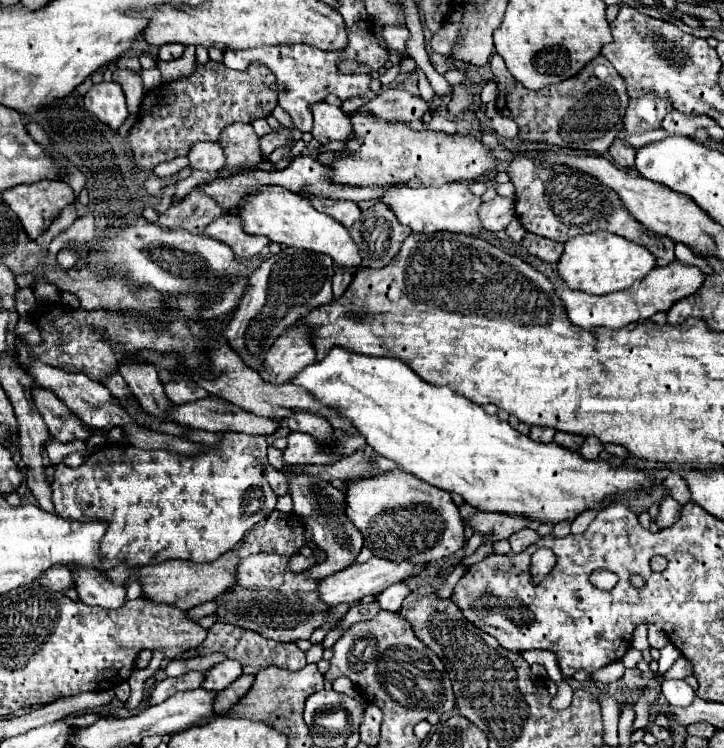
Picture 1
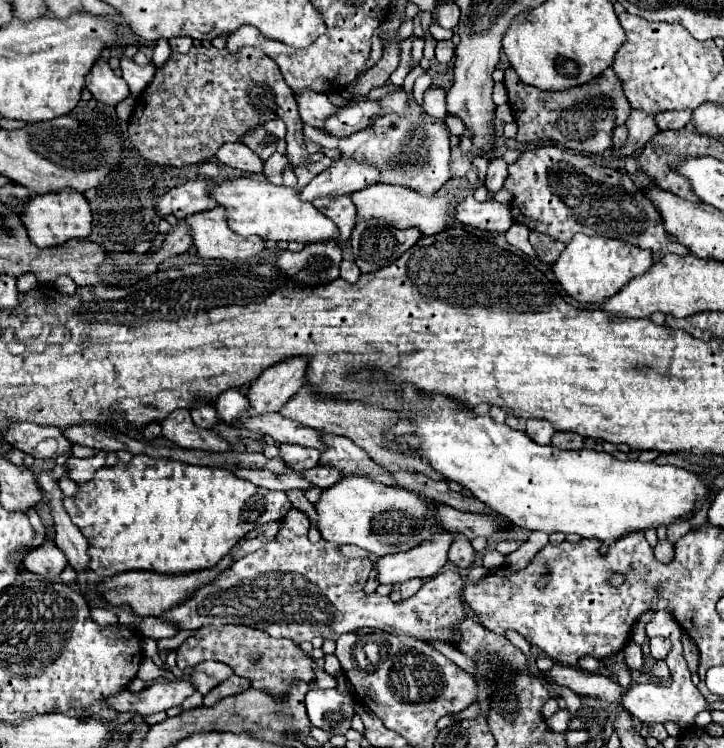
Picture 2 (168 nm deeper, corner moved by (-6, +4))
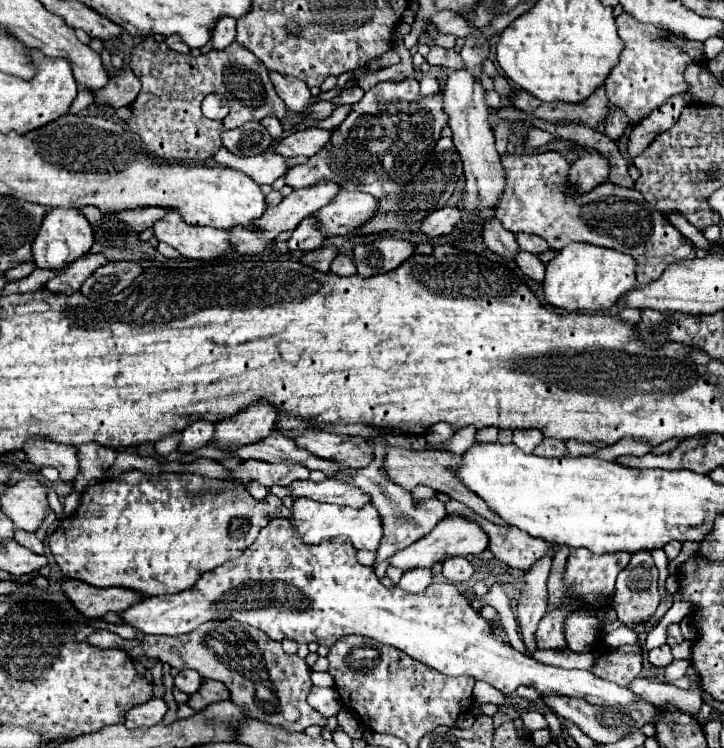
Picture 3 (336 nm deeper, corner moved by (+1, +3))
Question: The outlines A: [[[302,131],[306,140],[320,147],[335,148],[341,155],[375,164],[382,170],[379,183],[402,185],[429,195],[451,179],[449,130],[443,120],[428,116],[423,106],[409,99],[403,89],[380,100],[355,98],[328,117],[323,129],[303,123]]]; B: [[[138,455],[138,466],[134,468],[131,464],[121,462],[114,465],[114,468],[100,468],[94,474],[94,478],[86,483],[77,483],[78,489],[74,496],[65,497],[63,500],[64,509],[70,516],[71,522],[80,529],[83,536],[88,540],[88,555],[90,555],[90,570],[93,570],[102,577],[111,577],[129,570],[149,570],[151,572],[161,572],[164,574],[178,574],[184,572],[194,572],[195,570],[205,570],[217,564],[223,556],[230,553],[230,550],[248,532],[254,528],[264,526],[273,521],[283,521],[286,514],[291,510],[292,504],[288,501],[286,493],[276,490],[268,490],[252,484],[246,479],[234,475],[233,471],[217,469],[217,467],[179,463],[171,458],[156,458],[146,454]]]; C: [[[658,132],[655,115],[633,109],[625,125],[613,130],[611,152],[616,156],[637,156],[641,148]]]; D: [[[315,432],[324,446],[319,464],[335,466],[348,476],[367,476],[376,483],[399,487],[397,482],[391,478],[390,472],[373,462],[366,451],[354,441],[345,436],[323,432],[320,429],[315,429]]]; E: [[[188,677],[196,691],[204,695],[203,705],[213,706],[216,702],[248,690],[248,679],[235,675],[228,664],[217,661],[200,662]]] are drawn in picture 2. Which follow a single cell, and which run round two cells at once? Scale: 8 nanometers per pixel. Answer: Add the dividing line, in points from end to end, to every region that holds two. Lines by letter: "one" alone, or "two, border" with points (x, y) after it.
A: two, border (379, 100), (379, 114), (369, 126), (360, 131), (338, 137), (322, 130)
B: one
C: two, border (625, 125), (628, 132), (625, 141), (618, 148), (611, 150)
D: one
E: two, border (234, 675), (230, 675), (204, 695)

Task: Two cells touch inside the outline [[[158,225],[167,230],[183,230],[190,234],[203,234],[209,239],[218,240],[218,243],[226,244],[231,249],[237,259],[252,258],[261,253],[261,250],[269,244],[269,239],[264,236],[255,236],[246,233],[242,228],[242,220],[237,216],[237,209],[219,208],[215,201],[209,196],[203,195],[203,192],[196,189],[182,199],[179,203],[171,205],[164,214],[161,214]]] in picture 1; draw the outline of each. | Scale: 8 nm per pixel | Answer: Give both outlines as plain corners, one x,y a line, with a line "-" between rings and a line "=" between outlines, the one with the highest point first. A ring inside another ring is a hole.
193,189
179,203
171,205
164,214
158,216
158,225
167,230
183,230
199,235
203,233
203,228
206,228
207,224
222,216
223,213
237,214
237,209
219,208
209,196
=
223,213
206,225
202,234
209,239
218,240
218,243
226,244
239,260
260,254
261,250
269,244
269,239
264,236
246,233
242,228
240,216
234,213

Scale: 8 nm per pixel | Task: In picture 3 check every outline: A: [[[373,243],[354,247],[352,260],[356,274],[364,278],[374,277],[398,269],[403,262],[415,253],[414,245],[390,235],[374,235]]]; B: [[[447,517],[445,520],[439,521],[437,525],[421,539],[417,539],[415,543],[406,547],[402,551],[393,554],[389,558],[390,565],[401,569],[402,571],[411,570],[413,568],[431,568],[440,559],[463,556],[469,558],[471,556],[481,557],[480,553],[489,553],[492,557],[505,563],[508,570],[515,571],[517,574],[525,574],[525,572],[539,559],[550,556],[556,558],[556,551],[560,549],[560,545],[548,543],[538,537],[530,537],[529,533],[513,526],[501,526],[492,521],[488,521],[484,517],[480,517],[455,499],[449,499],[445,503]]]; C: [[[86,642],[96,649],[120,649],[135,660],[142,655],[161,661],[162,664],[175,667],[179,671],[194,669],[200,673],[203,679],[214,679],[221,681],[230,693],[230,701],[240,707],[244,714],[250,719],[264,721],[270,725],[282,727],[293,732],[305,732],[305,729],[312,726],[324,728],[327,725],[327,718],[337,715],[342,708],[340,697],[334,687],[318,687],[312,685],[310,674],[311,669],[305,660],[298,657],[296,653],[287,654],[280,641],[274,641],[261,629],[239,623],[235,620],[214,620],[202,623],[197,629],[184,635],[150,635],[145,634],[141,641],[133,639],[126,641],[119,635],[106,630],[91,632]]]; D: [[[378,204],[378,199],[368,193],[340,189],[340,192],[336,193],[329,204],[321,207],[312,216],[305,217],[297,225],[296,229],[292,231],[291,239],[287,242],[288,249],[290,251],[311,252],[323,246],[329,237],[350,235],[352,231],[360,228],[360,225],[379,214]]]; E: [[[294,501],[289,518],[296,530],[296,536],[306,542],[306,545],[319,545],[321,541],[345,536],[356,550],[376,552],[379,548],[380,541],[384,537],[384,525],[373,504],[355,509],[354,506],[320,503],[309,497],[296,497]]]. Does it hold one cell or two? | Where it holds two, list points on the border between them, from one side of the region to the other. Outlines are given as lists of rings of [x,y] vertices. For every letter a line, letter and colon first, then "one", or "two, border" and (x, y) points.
A: one
B: two, border (447, 514), (457, 514), (474, 520), (488, 537), (487, 552)
C: two, border (312, 685), (305, 699), (326, 718)
D: two, border (312, 215), (317, 222), (318, 229), (326, 238)
E: one

